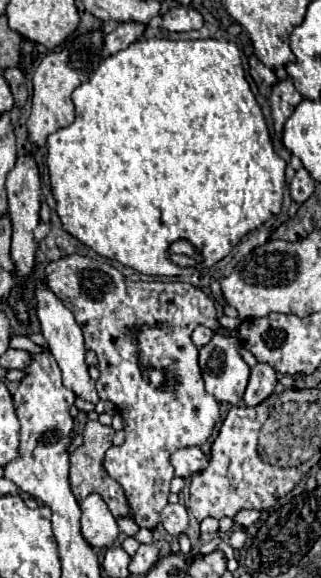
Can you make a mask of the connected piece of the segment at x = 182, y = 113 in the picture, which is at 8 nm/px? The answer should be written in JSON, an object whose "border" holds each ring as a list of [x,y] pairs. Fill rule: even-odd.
{"border":[[[140,39],[140,41],[132,43],[128,49],[118,51],[116,55],[106,57],[106,59],[102,61],[102,65],[94,71],[94,75],[90,77],[90,81],[86,81],[84,85],[80,85],[80,87],[72,93],[72,101],[74,101],[74,105],[76,105],[76,119],[74,119],[72,125],[68,125],[68,127],[64,127],[64,129],[58,129],[56,133],[52,133],[52,135],[48,137],[48,159],[46,159],[46,163],[48,163],[48,171],[50,171],[52,193],[54,193],[54,199],[56,199],[56,203],[58,203],[56,211],[58,211],[58,215],[60,215],[62,229],[68,231],[72,237],[76,237],[78,241],[82,241],[84,245],[88,245],[90,249],[94,249],[98,255],[102,255],[102,257],[106,257],[106,259],[116,259],[116,261],[120,261],[122,265],[132,267],[134,271],[144,273],[144,275],[152,275],[152,277],[180,277],[180,275],[188,275],[188,273],[196,271],[200,265],[202,265],[202,267],[212,267],[212,265],[216,265],[216,263],[222,261],[226,255],[230,255],[230,251],[238,245],[238,241],[240,241],[246,233],[258,229],[258,227],[260,227],[264,221],[268,221],[272,215],[278,215],[278,213],[280,213],[280,209],[282,209],[282,195],[284,195],[284,167],[286,167],[286,161],[284,161],[284,159],[274,151],[274,147],[272,147],[270,131],[268,131],[268,125],[266,125],[266,121],[264,121],[262,109],[258,107],[254,93],[250,91],[250,85],[248,85],[248,81],[246,81],[246,77],[244,77],[240,51],[238,51],[238,47],[236,47],[232,41],[226,41],[226,39],[198,39],[198,41]],[[180,239],[186,239],[188,243],[192,243],[194,251],[200,255],[200,265],[198,265],[198,261],[194,261],[194,259],[190,259],[190,257],[186,257],[186,255],[170,255],[170,245],[172,245],[174,241],[180,241]]]}

